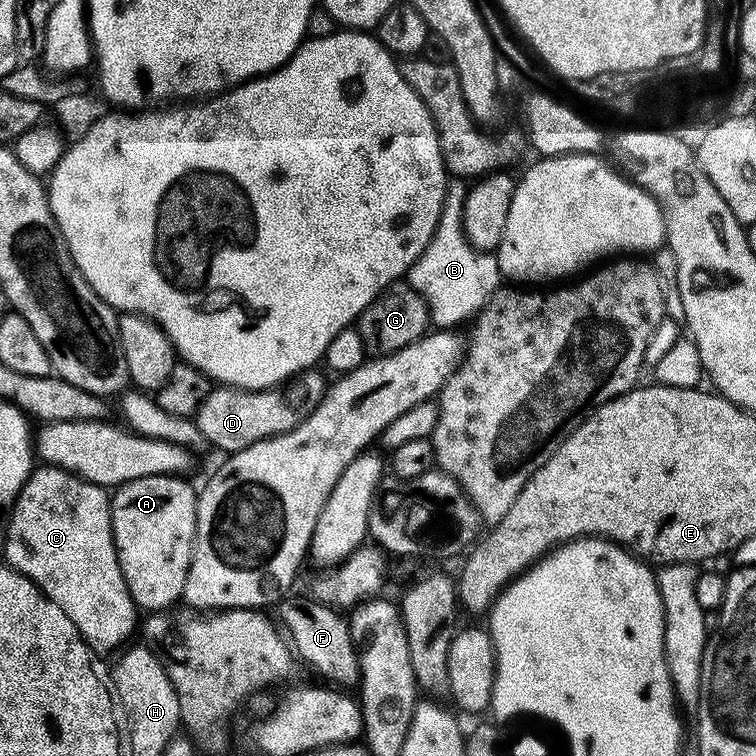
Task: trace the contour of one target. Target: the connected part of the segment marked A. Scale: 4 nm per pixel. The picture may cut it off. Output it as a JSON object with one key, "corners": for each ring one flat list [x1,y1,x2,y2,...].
{"corners":[[147,476,119,485,111,497,112,537,126,586,137,609,148,614,160,614,163,608,179,601,184,594,186,574,192,561,192,547,196,541,197,489,180,476]]}

